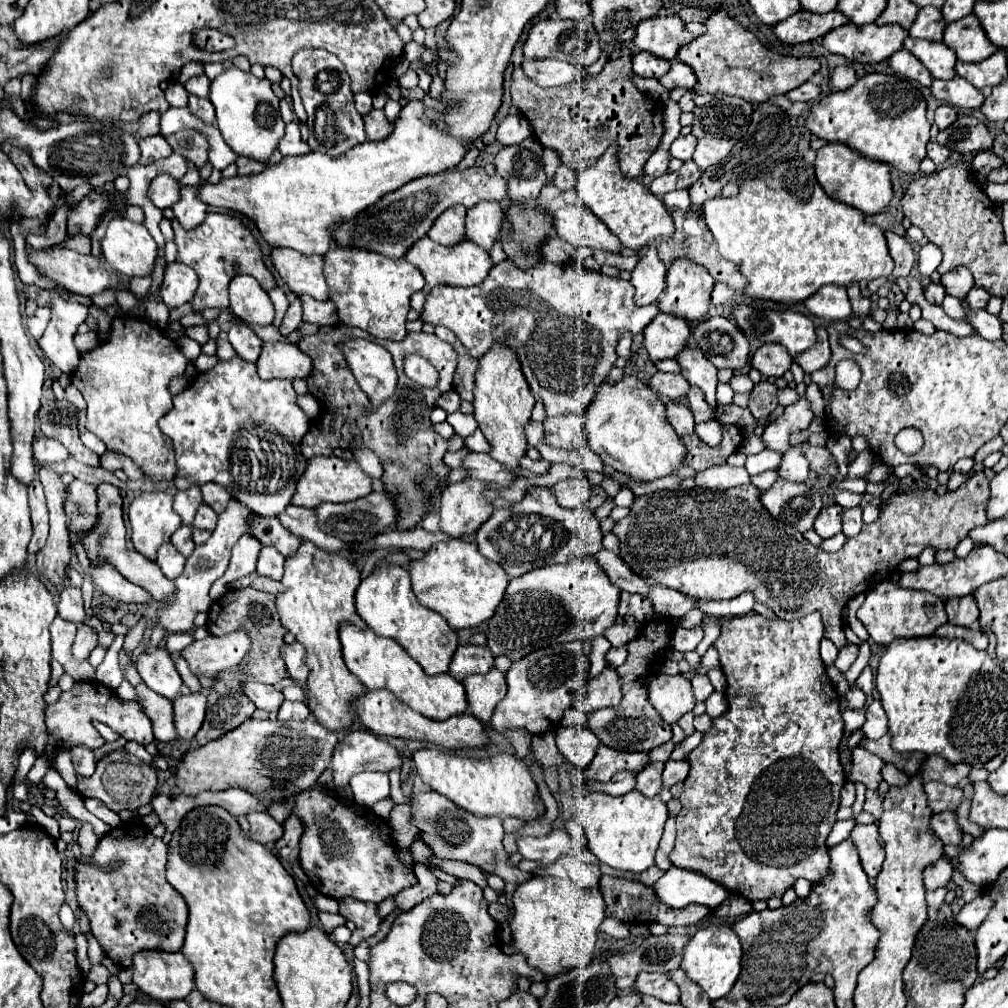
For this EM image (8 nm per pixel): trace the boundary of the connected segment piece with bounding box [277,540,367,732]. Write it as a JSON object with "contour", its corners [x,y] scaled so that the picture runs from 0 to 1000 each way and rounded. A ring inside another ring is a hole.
{"contour":[[[301,536],[297,546],[283,558],[283,569],[279,573],[283,587],[275,589],[275,605],[279,611],[279,619],[305,645],[305,700],[313,714],[328,726],[340,726],[352,718],[352,708],[348,700],[364,687],[364,683],[344,665],[336,637],[336,621],[340,617],[352,619],[358,625],[364,623],[364,619],[352,607],[352,585],[356,581],[356,575],[358,571],[348,558],[334,550],[324,550],[311,538]]]}

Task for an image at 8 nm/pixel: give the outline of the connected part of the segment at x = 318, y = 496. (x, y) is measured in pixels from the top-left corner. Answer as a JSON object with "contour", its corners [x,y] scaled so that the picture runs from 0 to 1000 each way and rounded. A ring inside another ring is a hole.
{"contour":[[[313,452],[305,456],[305,464],[295,478],[295,486],[291,490],[291,500],[293,502],[303,502],[303,504],[313,504],[316,498],[330,498],[330,496],[354,496],[358,492],[364,492],[368,488],[368,474],[356,464],[352,456],[344,458],[334,452]]]}

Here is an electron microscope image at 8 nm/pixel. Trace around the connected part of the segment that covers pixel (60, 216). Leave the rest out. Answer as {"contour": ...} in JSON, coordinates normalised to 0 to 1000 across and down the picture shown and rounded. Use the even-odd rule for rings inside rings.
{"contour":[[[63,202],[54,209],[53,215],[48,219],[47,228],[42,233],[29,232],[26,236],[33,247],[40,248],[63,241],[66,236],[66,212],[68,204]]]}

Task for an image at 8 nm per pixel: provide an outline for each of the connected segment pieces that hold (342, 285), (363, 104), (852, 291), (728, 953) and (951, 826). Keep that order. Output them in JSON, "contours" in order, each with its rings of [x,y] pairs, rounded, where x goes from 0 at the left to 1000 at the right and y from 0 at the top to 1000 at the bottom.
{"contours":[[[[326,246],[322,252],[322,278],[326,282],[326,298],[334,304],[336,319],[364,327],[372,335],[400,337],[404,327],[404,310],[408,292],[422,284],[418,270],[404,258],[388,258],[374,250]]],[[[362,91],[360,93],[352,93],[352,105],[354,105],[358,115],[366,113],[366,109],[368,109],[368,93],[362,93]]],[[[842,282],[840,286],[840,292],[842,292],[842,300],[844,300],[844,308],[848,313],[852,315],[858,315],[862,312],[862,296],[856,296],[854,290],[852,290],[852,282]]],[[[703,919],[697,923],[691,923],[684,937],[680,938],[676,962],[693,976],[705,992],[717,990],[727,980],[733,964],[735,964],[735,935],[727,927],[725,919]]],[[[934,806],[924,812],[924,821],[926,825],[936,833],[936,837],[945,837],[951,839],[955,833],[955,823],[949,817],[949,808],[947,806]]]]}

